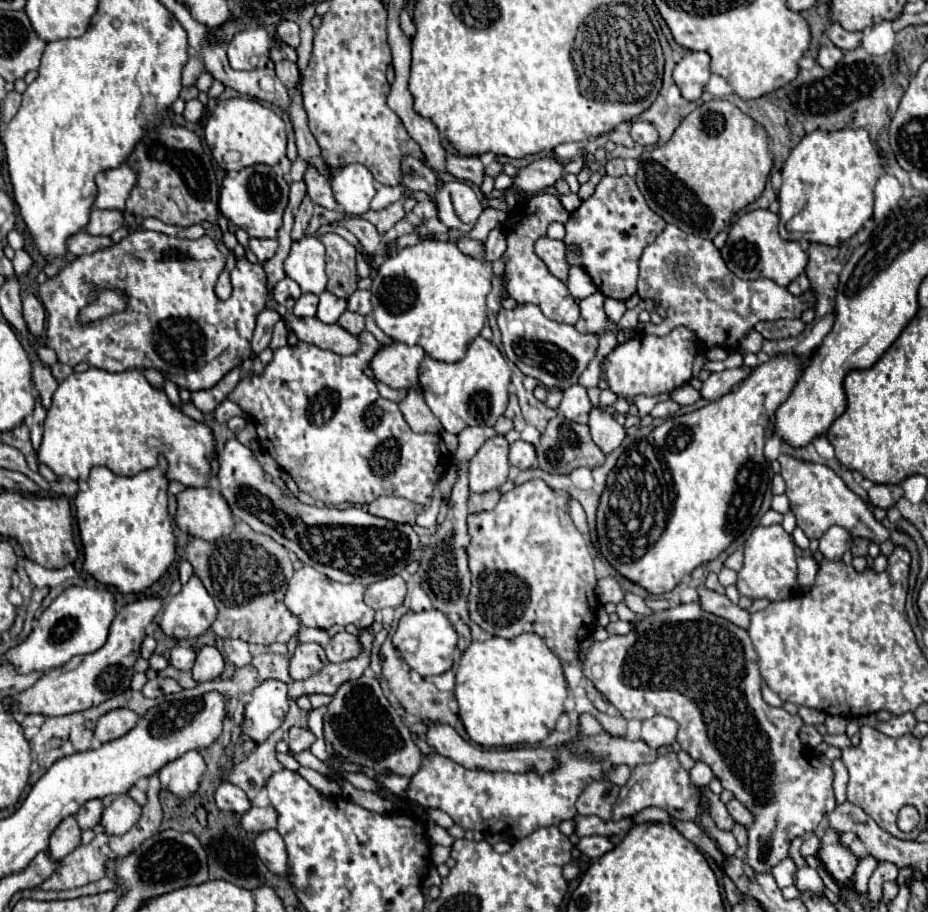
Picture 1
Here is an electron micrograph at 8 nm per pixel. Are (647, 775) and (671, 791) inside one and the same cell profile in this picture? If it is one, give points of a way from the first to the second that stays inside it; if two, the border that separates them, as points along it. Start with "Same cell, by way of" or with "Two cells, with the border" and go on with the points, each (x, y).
Same cell, by way of (661, 780)

